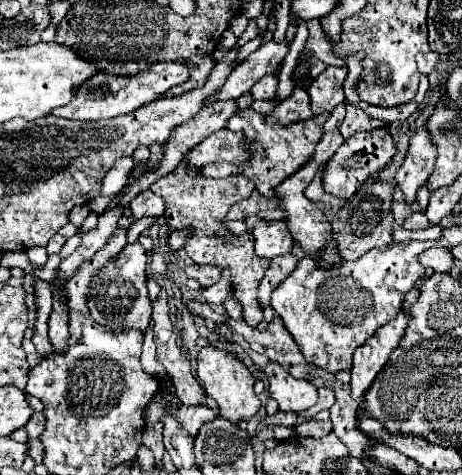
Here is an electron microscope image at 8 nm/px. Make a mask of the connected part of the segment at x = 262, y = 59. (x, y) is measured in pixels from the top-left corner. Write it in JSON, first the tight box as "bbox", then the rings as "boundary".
{"bbox":[209,40,289,102],"boundary":[[[269,40],[265,42],[257,52],[253,52],[251,56],[247,56],[227,78],[227,82],[221,86],[221,90],[209,98],[209,102],[215,100],[231,100],[231,98],[239,98],[243,96],[247,90],[251,90],[251,86],[261,80],[265,74],[271,74],[277,70],[279,62],[283,62],[283,58],[289,54],[289,42],[275,42]]]}

